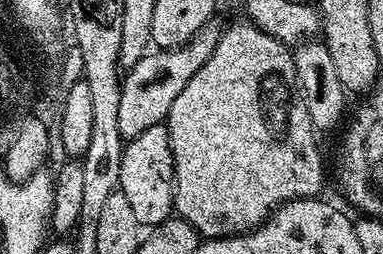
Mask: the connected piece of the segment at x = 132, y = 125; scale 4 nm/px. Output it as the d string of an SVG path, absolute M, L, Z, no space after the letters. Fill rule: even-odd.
M212 24L202 27L185 46L176 46L172 50L157 49L155 52L145 54L142 60L138 60L138 64L131 66L123 75L118 100L118 132L121 138L125 140L136 138L142 132L146 132L146 128L161 125L167 119L170 104L174 104L178 92L182 92L182 88L190 84L190 76L194 76L194 72L198 72L198 68L202 68L202 64L206 64L206 60L214 52L218 37L217 27L214 27Z

